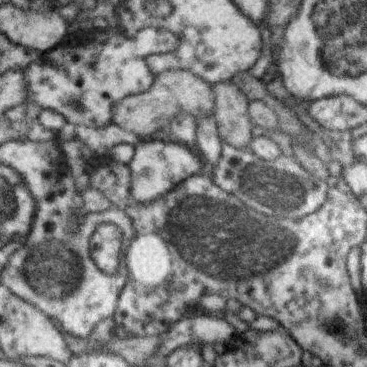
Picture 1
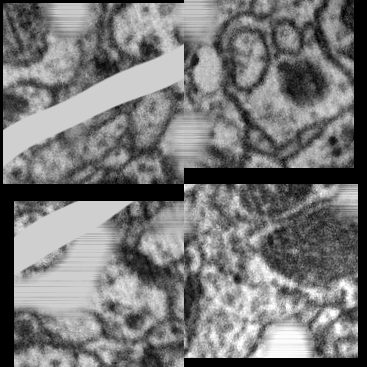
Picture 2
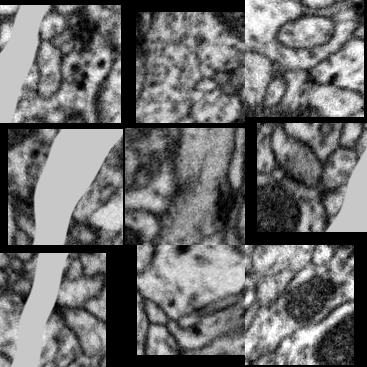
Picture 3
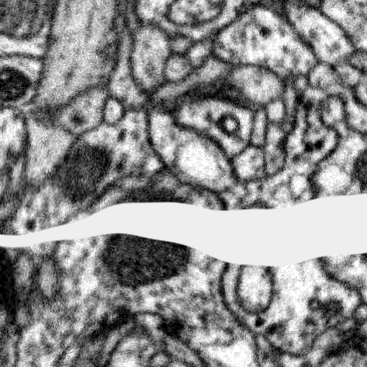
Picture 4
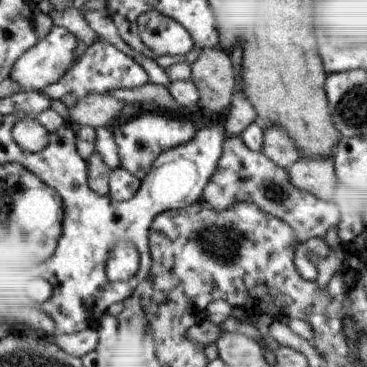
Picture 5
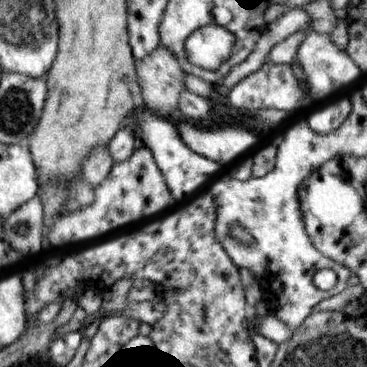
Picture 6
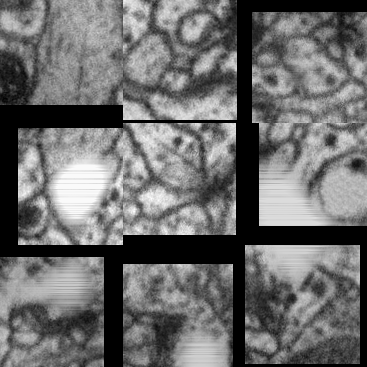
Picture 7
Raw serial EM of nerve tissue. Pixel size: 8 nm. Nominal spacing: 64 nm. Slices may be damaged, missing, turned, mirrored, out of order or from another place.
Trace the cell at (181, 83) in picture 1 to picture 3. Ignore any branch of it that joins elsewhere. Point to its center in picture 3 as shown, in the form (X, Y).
(335, 106)

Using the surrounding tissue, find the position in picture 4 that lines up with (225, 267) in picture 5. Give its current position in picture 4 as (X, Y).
(140, 277)

